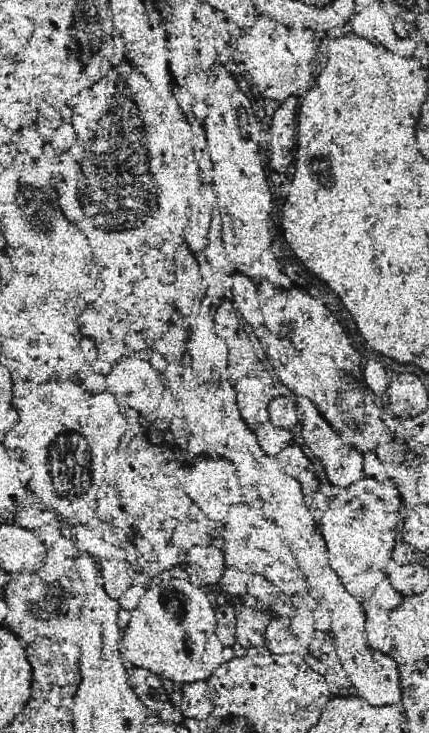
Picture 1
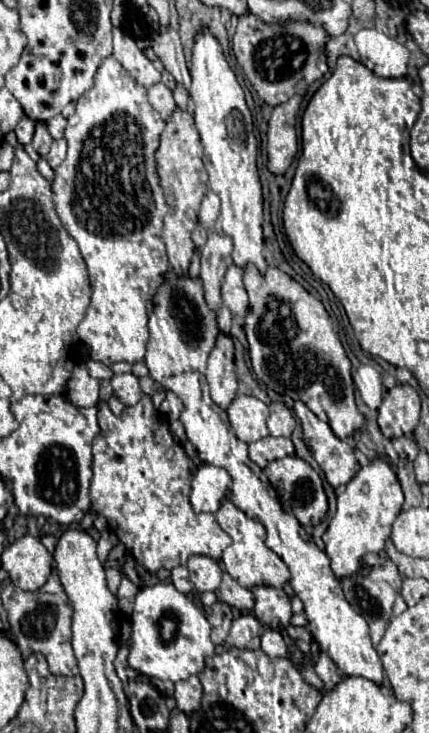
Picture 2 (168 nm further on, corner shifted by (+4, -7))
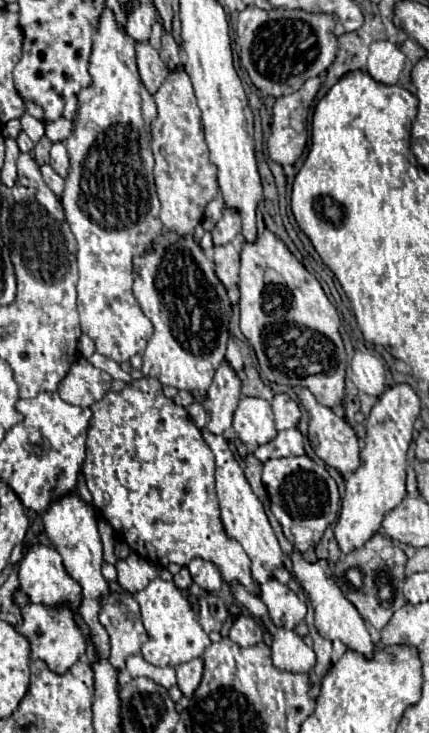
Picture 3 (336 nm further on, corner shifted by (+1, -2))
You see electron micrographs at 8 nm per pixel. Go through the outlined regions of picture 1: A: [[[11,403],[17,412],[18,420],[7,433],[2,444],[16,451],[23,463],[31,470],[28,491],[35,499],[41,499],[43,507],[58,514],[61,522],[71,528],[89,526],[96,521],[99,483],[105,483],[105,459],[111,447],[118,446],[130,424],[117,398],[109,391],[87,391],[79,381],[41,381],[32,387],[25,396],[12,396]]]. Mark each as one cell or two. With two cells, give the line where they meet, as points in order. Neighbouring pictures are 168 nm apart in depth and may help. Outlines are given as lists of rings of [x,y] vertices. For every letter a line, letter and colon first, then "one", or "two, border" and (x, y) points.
A: one

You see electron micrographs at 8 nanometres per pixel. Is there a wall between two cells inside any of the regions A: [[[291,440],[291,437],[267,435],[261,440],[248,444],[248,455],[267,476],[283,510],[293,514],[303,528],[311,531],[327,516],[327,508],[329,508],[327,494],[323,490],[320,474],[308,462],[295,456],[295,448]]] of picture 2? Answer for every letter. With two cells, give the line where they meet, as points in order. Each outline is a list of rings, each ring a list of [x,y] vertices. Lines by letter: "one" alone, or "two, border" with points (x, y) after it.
A: two, border (294, 455), (273, 459), (261, 468)

